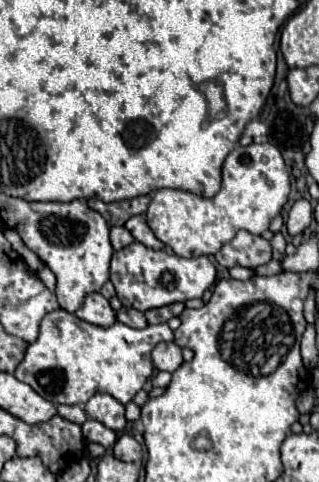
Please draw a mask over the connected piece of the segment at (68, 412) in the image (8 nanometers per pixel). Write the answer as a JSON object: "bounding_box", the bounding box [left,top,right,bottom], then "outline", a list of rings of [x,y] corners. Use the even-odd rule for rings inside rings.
{"bounding_box":[57,405,87,425],"outline":[[[57,405],[57,415],[61,415],[63,419],[69,419],[73,423],[79,423],[79,425],[87,419],[83,407],[79,407],[79,405]]]}

